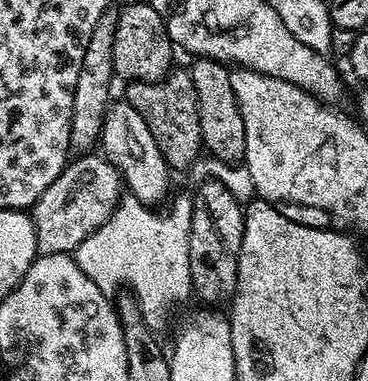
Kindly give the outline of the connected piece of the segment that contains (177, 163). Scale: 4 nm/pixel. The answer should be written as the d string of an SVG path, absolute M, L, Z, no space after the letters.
M176 67L161 81L134 81L127 89L127 103L146 121L169 170L190 168L204 149L202 123L198 119L198 91L194 91L191 72Z

